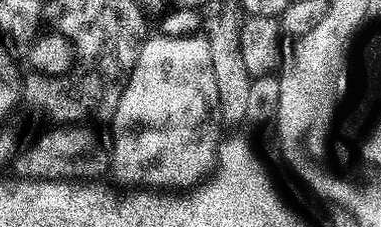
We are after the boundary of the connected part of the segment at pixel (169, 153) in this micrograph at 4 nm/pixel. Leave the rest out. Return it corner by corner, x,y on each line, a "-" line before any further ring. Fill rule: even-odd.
162,32
156,34
156,38
148,36
143,41
131,79
109,119
111,170
135,188
191,188
212,173
211,165
219,150
221,115
210,44
203,36
174,38

